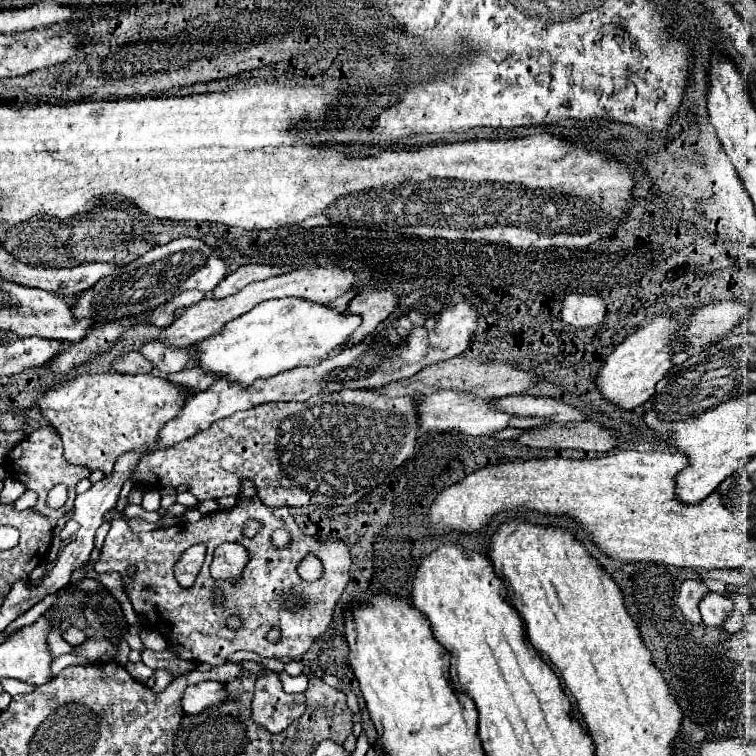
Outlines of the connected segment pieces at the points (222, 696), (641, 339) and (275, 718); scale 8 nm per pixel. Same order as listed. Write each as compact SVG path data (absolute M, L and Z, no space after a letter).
M204 681L204 683L192 685L190 689L186 689L186 693L182 697L182 709L184 709L184 713L198 715L208 707L216 707L216 705L224 703L226 699L230 699L230 695L226 693L222 683Z
M666 313L654 317L648 325L626 337L612 351L612 355L608 355L602 371L596 377L600 393L622 409L634 409L644 403L654 393L654 385L672 369L672 337L680 327L682 321Z
M276 671L256 673L254 693L254 723L262 725L270 733L284 731L292 721L304 713L306 699L303 693L288 694L282 689L280 675Z

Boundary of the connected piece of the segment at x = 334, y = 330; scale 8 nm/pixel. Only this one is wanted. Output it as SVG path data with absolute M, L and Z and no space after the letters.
M284 297L262 301L242 317L224 325L220 333L200 341L198 365L220 377L236 379L240 385L250 385L258 377L274 377L296 365L310 367L320 359L338 353L350 335L360 325L360 315L340 313L324 303Z

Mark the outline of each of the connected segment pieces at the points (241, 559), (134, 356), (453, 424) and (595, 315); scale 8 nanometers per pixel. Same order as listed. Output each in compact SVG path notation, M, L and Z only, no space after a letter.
M222 543L210 565L210 573L214 579L236 579L240 577L244 565L248 561L248 553L238 543Z
M132 351L132 353L122 355L122 357L114 363L114 371L118 371L118 373L130 373L130 375L150 373L150 371L152 371L152 363L148 363L142 353Z
M436 391L432 395L424 395L418 399L418 417L422 431L448 431L458 429L466 435L494 435L506 427L510 427L510 419L516 417L512 413L504 413L496 409L496 399L482 399L468 391Z
M566 295L560 305L560 317L572 327L592 327L602 323L606 305L598 295Z

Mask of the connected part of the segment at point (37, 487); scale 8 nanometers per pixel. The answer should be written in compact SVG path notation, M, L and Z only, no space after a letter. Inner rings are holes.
M36 429L34 433L30 433L24 441L20 441L18 445L14 445L10 449L10 453L6 455L6 469L8 469L8 475L20 483L24 483L28 489L36 491L38 493L38 503L36 503L36 511L40 511L42 515L50 517L50 519L60 519L68 509L72 509L74 505L74 497L76 497L76 483L84 477L88 477L88 469L86 467L78 467L78 465L72 465L68 463L64 457L62 457L62 441L60 441L60 435L54 431L54 429ZM54 485L66 485L68 487L68 503L62 507L62 509L50 509L46 505L46 497L48 497L48 491L54 487Z

